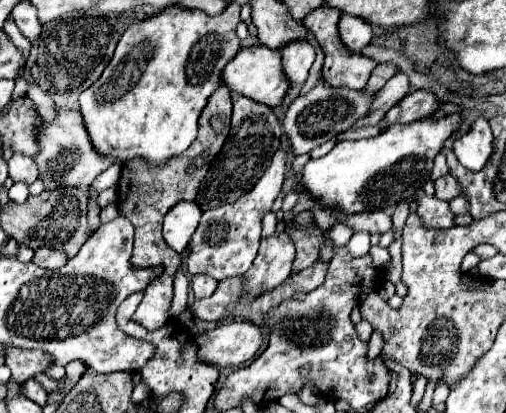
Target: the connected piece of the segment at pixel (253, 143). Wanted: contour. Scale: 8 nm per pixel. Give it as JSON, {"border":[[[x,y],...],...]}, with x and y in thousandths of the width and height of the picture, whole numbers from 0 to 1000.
{"border":[[[457,228],[460,242],[460,291],[457,291],[457,320],[449,329],[449,344],[441,363],[429,373],[429,383],[417,392],[417,407],[405,426],[405,436],[393,450],[389,470],[389,494],[401,508],[429,504],[445,489],[460,489],[484,465],[500,455],[500,446],[512,436],[520,421],[520,407],[532,397],[532,383],[551,354],[555,339],[555,305],[547,295],[547,281],[540,266],[524,252],[504,252],[500,242],[476,232],[476,228]]]}

